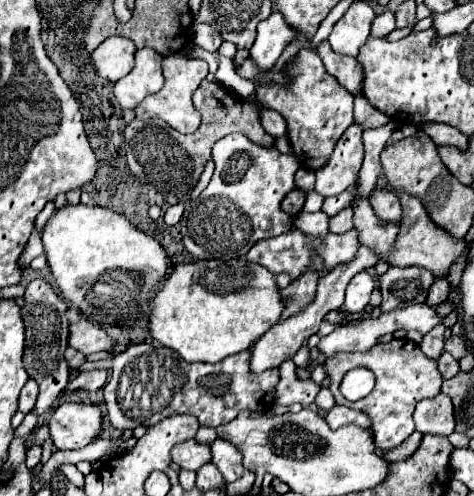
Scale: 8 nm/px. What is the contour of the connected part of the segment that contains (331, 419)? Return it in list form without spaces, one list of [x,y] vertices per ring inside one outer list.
[[[335,406],[333,410],[329,410],[327,412],[327,424],[329,424],[329,428],[333,428],[333,430],[337,430],[337,428],[341,428],[341,426],[345,426],[345,424],[357,424],[357,426],[361,426],[361,428],[369,428],[369,418],[367,418],[367,414],[363,414],[363,412],[357,412],[357,410],[349,410],[347,406]]]

